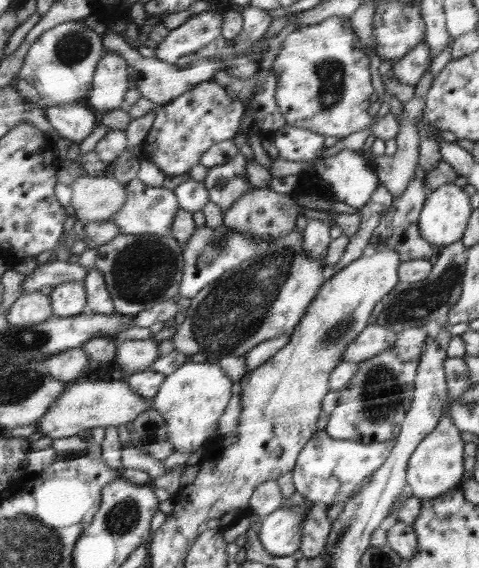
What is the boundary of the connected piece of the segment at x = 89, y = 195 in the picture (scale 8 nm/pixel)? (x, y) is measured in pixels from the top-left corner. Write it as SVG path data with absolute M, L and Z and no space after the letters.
M86 174L69 186L72 188L69 208L82 221L111 221L127 200L126 183L115 177Z

